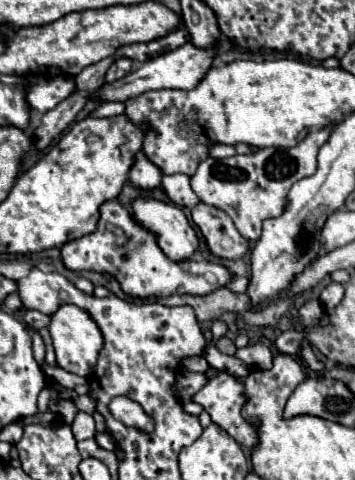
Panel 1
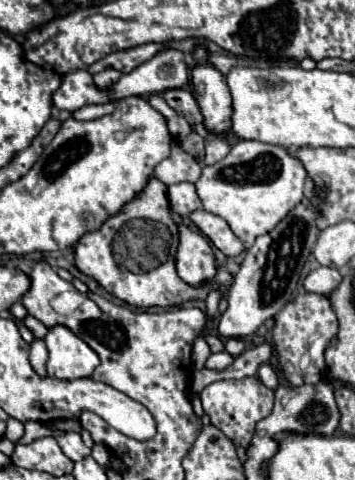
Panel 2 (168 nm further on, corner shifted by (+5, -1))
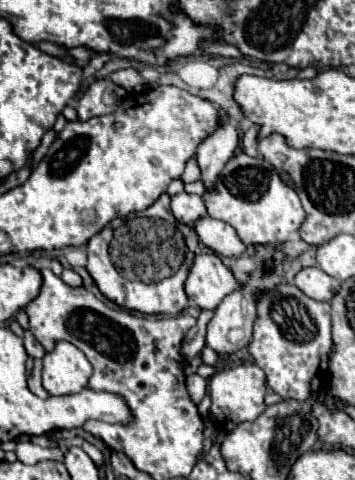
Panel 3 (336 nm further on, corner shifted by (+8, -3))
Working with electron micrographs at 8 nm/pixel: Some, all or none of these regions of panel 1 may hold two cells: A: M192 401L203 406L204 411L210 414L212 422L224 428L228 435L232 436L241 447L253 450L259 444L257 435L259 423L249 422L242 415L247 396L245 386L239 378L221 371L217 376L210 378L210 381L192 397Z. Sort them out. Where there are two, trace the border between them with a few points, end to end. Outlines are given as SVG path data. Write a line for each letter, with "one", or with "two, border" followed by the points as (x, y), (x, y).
A: one

